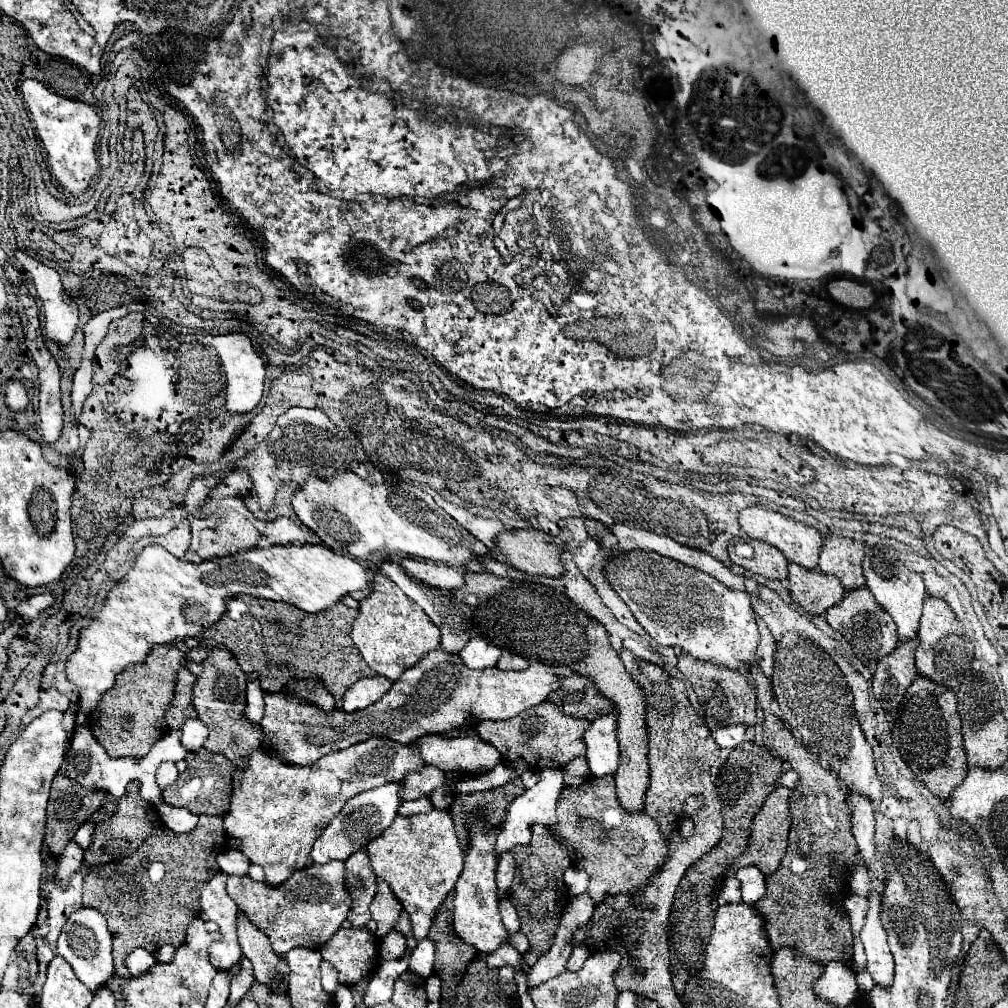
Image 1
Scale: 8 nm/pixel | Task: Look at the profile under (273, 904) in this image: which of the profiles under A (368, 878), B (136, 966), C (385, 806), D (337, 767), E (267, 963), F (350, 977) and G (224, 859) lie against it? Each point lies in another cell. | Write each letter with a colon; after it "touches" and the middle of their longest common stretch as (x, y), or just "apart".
A: touches (348, 892)
B: apart
C: touches (327, 862)
D: touches (287, 878)
E: touches (262, 932)
F: touches (331, 936)
G: touches (237, 875)

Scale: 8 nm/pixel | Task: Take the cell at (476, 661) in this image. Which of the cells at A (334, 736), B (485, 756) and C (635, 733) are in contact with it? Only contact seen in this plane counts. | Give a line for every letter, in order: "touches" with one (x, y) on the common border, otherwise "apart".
A: touches (473, 668)
B: apart
C: touches (491, 642)

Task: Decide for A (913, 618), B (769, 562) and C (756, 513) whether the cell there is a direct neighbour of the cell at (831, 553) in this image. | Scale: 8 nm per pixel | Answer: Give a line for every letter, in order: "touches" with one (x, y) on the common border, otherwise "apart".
A: touches (862, 567)
B: apart
C: touches (820, 552)

